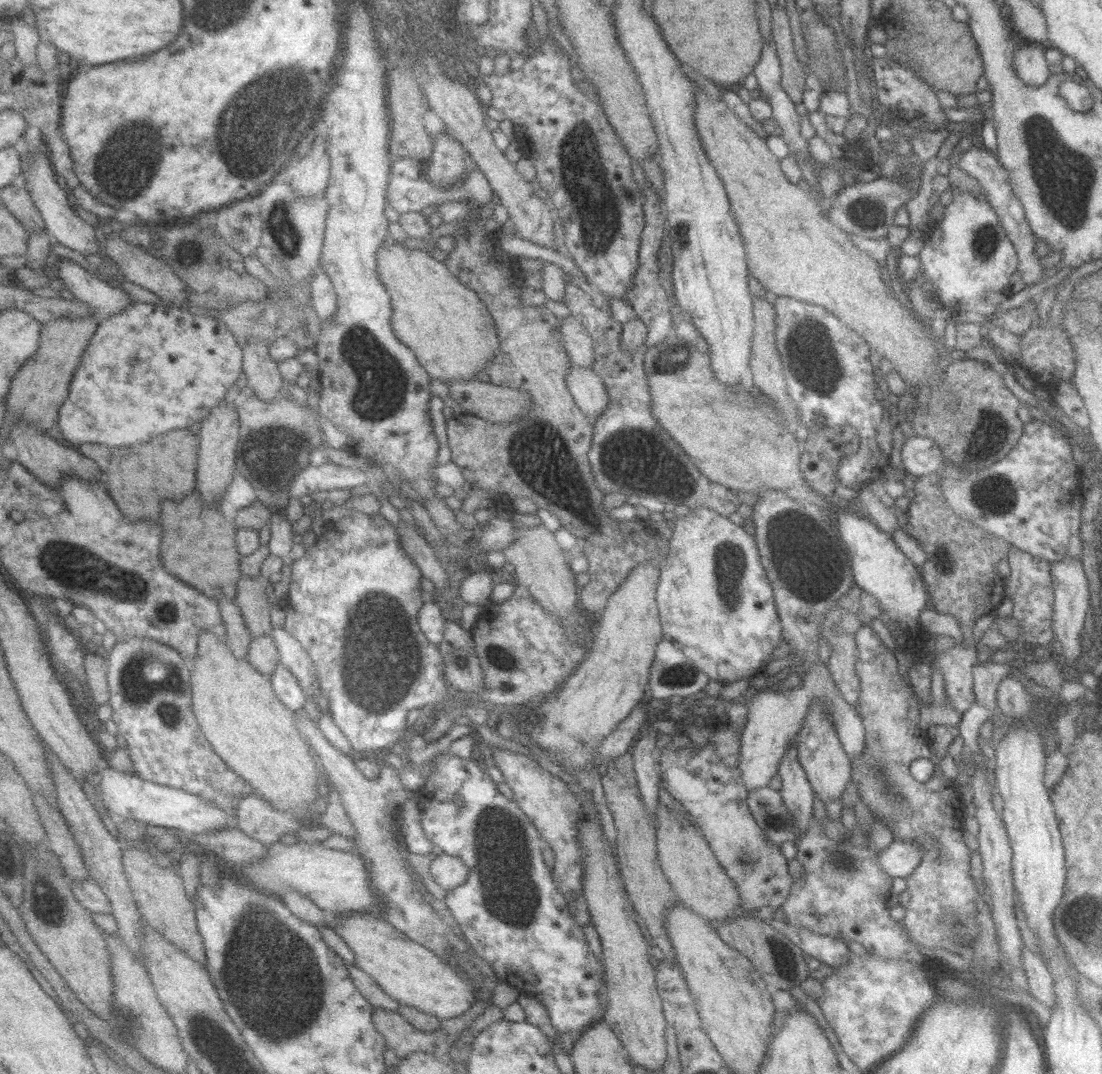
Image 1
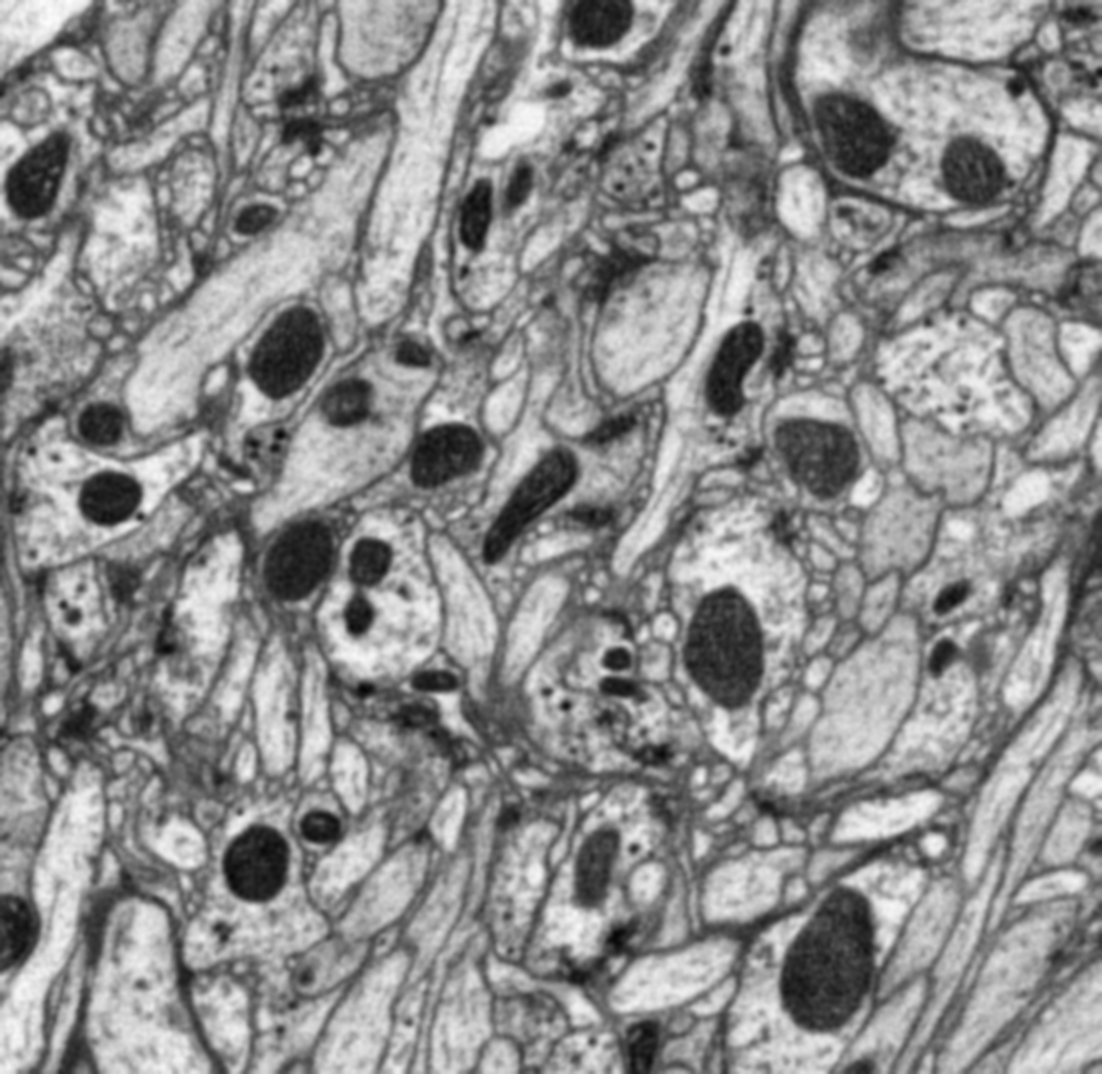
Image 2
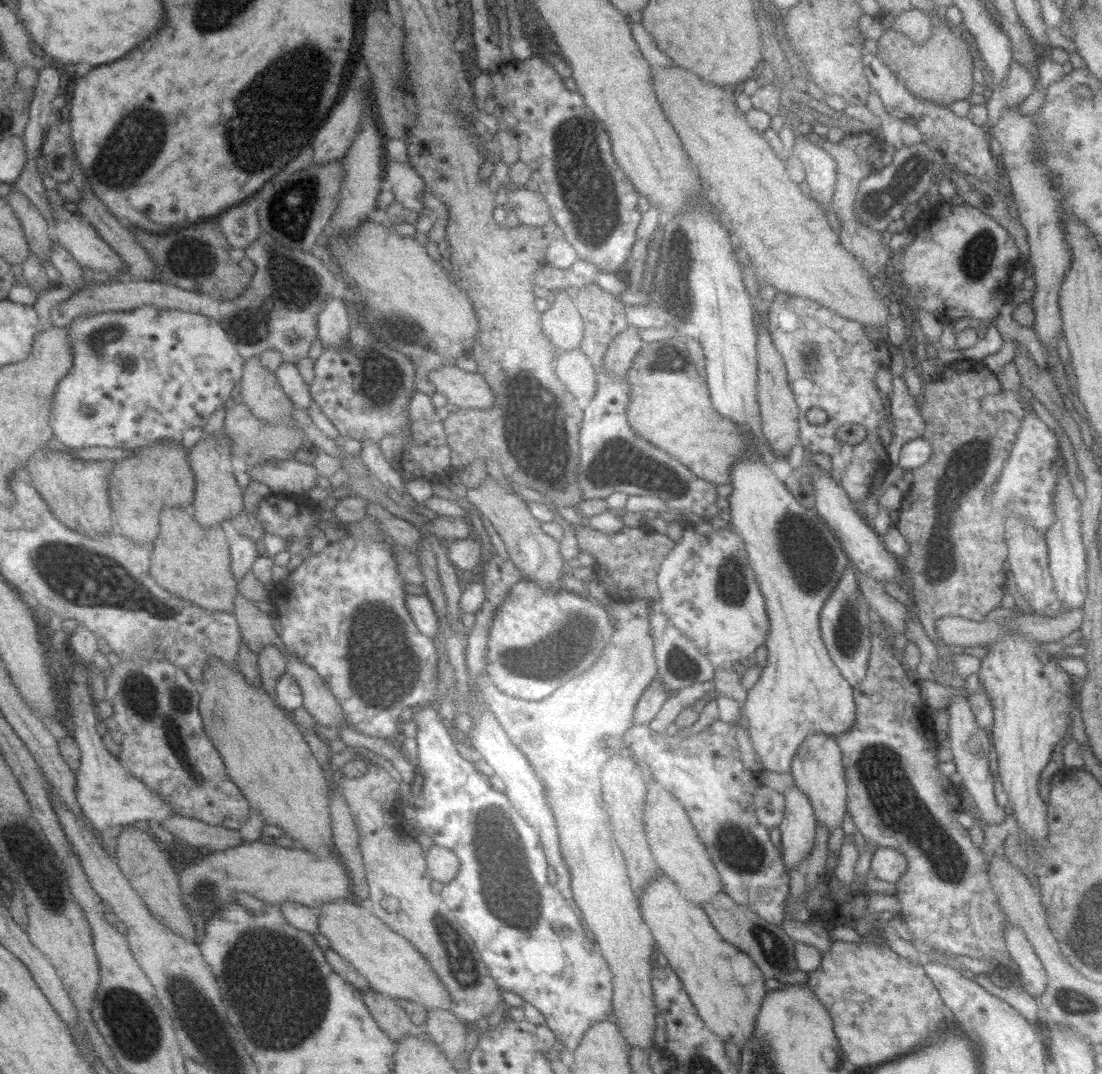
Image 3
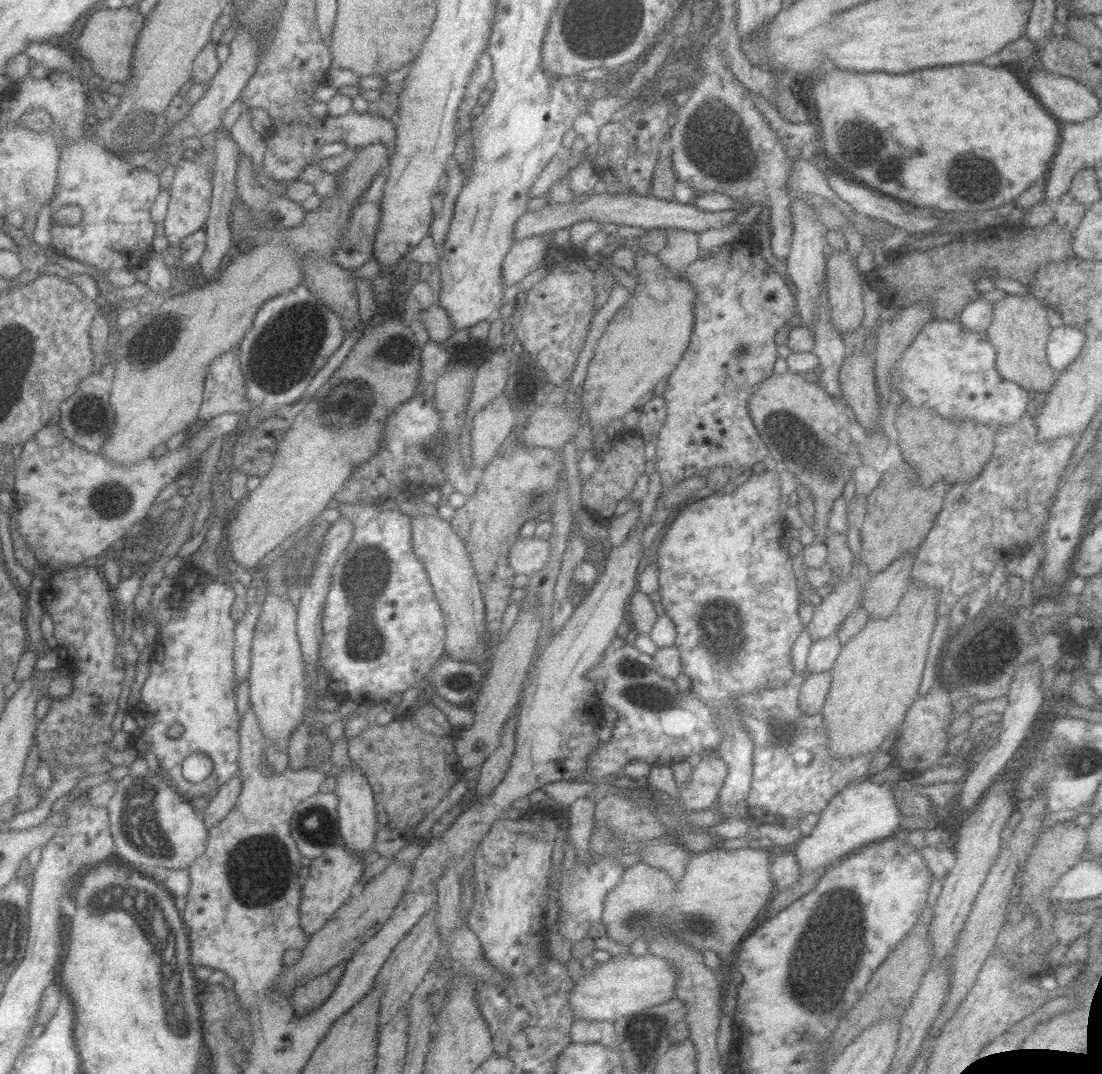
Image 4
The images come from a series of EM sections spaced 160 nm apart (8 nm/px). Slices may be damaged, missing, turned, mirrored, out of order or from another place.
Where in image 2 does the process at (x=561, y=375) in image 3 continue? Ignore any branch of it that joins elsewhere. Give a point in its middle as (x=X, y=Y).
(x=500, y=411)

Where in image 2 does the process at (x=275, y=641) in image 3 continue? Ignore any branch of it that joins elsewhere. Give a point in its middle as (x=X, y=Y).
(x=849, y=583)

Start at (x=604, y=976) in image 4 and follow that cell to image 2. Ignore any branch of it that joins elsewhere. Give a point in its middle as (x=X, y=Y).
(x=654, y=982)

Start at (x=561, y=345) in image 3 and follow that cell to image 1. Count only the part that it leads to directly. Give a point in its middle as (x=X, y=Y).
(x=578, y=345)

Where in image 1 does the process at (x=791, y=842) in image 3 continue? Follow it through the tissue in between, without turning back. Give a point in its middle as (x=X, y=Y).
(x=798, y=798)

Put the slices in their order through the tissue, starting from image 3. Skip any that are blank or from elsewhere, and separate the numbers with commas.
3, 1, 2, 4

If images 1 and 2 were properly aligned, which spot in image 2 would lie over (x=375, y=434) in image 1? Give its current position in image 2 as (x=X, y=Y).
(x=726, y=434)

